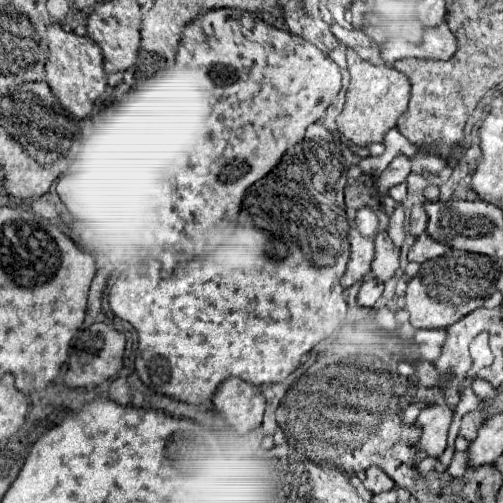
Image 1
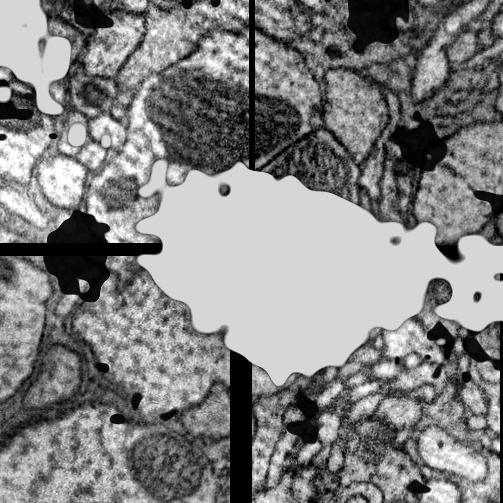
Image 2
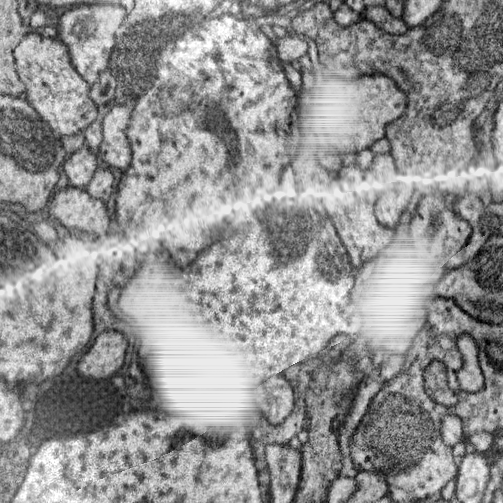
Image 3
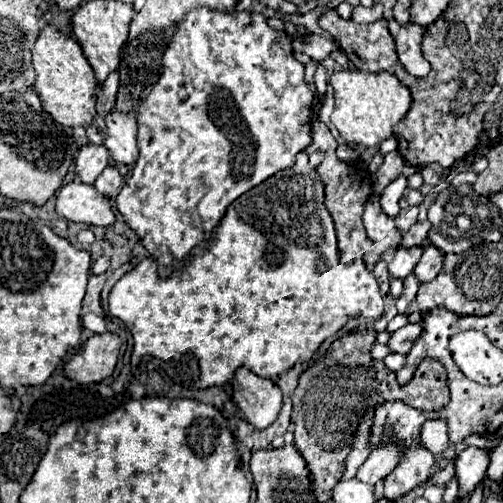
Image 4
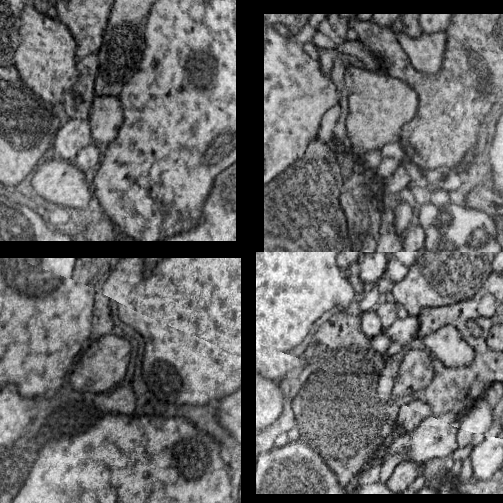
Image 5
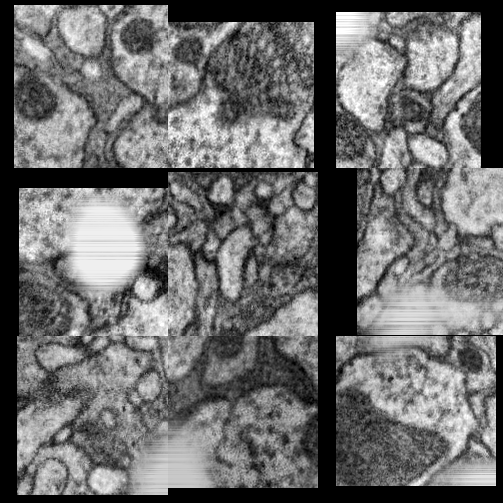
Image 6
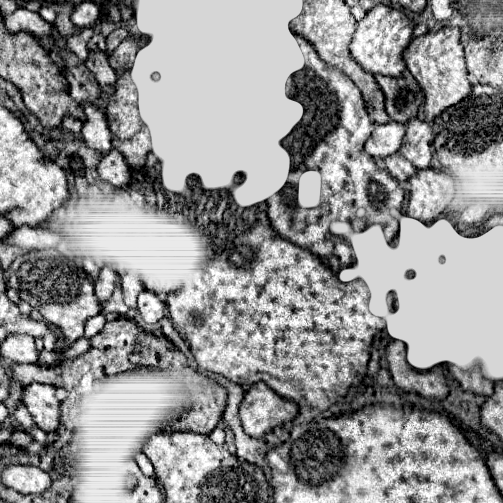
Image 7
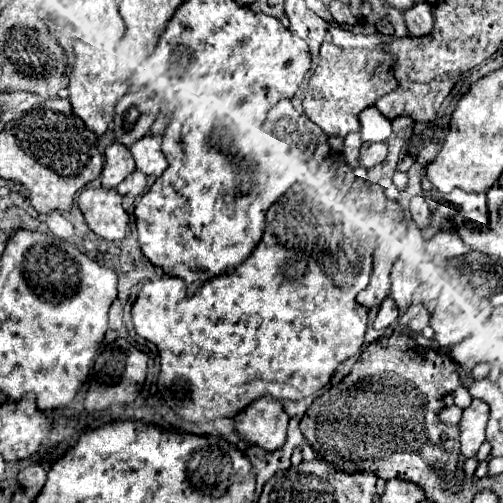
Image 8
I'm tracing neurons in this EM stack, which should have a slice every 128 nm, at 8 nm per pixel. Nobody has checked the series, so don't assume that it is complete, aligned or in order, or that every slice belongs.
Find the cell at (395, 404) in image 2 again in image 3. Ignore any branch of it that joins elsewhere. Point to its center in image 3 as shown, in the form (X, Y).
(285, 462)

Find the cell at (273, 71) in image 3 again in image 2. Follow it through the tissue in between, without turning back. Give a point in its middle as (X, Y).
(198, 126)

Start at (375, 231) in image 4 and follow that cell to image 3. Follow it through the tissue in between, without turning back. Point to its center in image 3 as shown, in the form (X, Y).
(388, 211)

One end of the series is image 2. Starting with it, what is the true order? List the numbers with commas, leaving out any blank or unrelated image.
2, 6, 7, 8, 1, 5, 4, 3

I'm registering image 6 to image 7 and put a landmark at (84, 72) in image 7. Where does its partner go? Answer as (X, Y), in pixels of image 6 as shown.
(233, 243)

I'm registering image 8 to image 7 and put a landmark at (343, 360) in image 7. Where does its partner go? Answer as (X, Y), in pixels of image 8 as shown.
(184, 376)

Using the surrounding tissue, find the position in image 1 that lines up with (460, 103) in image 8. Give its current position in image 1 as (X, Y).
(485, 119)

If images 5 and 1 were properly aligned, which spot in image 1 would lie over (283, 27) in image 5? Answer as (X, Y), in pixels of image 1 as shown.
(284, 18)

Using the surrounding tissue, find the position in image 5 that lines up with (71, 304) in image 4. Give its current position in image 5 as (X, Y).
(85, 307)

